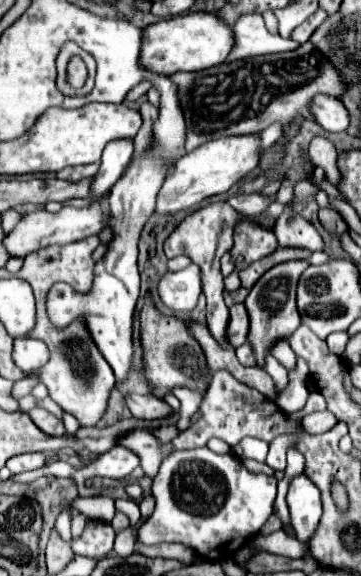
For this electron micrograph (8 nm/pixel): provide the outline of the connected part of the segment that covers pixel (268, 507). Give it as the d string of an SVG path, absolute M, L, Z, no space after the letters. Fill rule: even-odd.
M197 448L189 452L173 452L163 458L159 474L153 478L153 496L155 510L151 518L139 528L139 540L143 544L161 544L161 542L181 542L191 546L201 559L223 560L232 558L251 534L259 534L261 526L273 514L273 502L277 494L277 478L265 474L251 474L239 458L233 454L219 456L209 448Z

